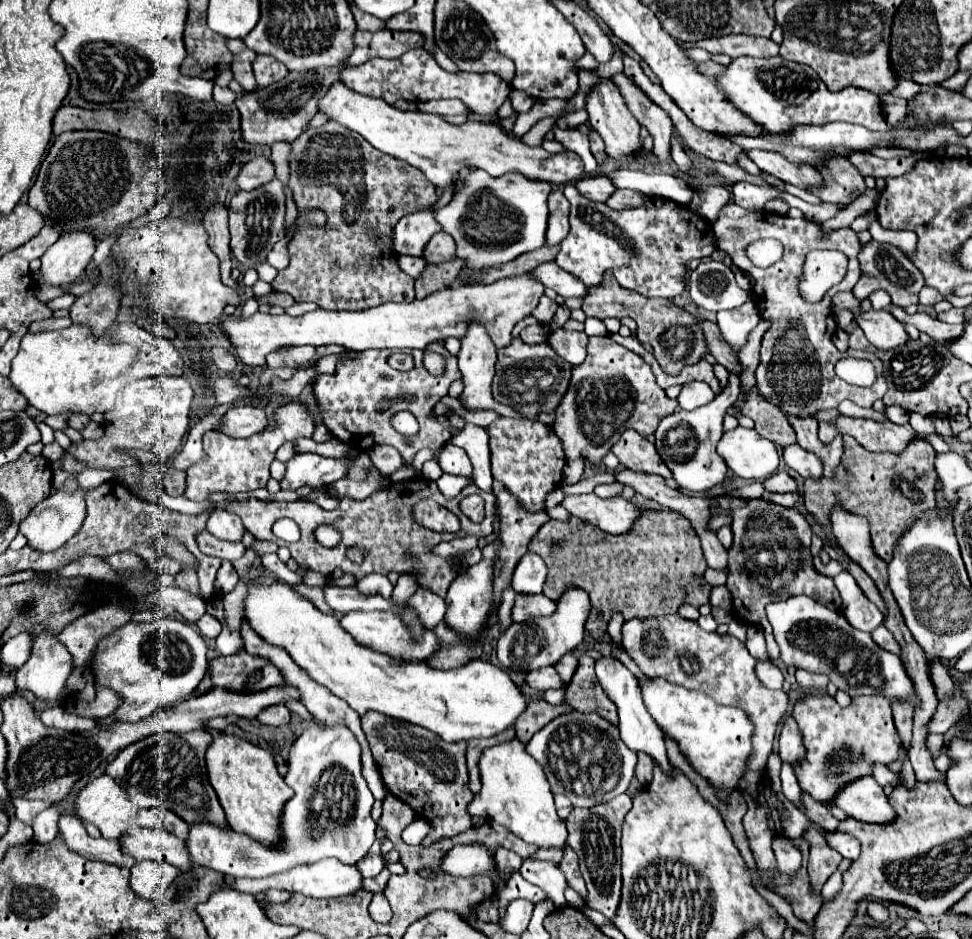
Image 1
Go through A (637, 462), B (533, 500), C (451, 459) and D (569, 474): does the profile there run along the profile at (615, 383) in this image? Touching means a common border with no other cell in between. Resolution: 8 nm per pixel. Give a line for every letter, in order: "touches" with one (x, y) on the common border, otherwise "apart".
A: touches (627, 430)
B: touches (560, 442)
C: apart
D: touches (579, 458)

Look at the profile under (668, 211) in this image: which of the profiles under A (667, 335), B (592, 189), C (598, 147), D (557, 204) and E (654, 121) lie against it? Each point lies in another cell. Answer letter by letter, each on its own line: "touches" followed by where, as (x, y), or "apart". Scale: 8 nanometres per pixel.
A: touches (627, 288)
B: touches (586, 197)
C: apart
D: touches (569, 214)
E: apart

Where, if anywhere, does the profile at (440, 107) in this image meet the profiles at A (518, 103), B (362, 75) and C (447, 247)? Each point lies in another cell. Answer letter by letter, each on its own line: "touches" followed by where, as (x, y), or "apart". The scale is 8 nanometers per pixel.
A: apart
B: touches (449, 98)
C: apart

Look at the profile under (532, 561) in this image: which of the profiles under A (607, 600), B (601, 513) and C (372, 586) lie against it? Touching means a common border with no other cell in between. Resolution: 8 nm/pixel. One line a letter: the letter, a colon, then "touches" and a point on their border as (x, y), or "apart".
A: touches (544, 564)
B: apart
C: apart

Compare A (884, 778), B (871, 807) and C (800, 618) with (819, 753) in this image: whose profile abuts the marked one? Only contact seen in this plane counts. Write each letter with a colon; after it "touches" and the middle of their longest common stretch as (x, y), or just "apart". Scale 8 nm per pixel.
A: touches (877, 763)
B: touches (847, 784)
C: touches (873, 694)

